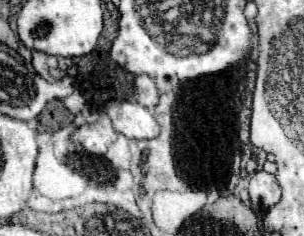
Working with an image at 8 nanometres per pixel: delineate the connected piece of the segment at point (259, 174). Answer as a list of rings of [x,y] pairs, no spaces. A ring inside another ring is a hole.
[[[257,170],[249,180],[248,193],[251,196],[251,202],[257,208],[265,210],[279,202],[281,186],[273,174],[269,174],[265,170]]]

